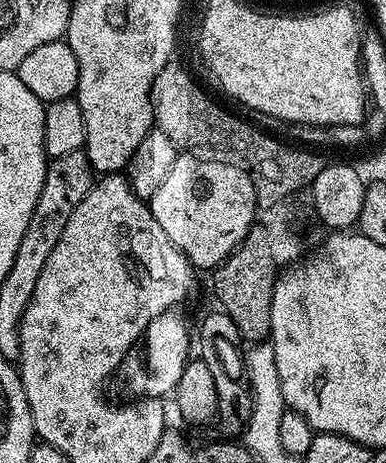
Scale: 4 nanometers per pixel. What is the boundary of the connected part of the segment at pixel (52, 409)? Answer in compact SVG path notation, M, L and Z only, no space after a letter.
M105 174L94 183L93 189L71 210L71 218L67 218L67 226L63 226L63 234L59 234L59 242L55 242L55 250L51 250L51 258L47 258L47 266L43 266L43 274L39 274L39 282L35 282L35 292L31 294L31 302L27 302L27 310L23 310L21 319L21 329L19 330L19 371L23 390L27 394L27 406L31 406L31 422L36 439L43 444L63 444L63 438L57 438L57 424L63 424L63 404L65 402L75 402L81 394L93 392L95 386L102 389L106 387L109 375L116 373L120 369L121 361L124 360L127 350L133 345L138 338L147 330L147 326L159 314L176 309L177 304L181 304L189 296L189 291L193 288L193 275L195 269L185 255L177 249L163 234L163 226L155 222L155 214L151 214L148 203L139 199L131 186L128 179L121 174Z

